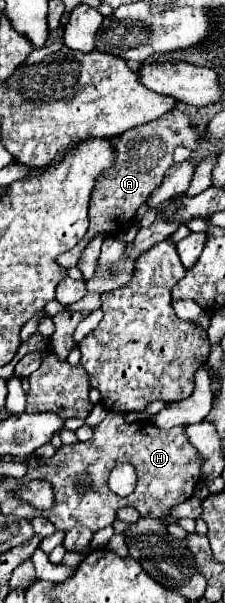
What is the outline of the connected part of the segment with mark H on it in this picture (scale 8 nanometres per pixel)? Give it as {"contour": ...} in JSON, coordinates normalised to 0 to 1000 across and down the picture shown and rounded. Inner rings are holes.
{"contour":[[[480,683],[480,690],[418,710],[418,726],[391,733],[347,733],[320,740],[276,740],[240,760],[142,760],[124,766],[116,796],[204,796],[240,809],[240,839],[196,856],[293,882],[320,872],[391,872],[436,882],[489,872],[516,859],[516,846],[551,839],[596,839],[631,856],[738,862],[756,846],[836,826],[853,826],[862,809],[898,796],[898,756],[836,733],[818,706],[800,713],[711,713],[667,700],[560,700],[542,687]],[[533,766],[569,766],[604,776],[613,806],[569,826],[498,826],[480,809],[480,786]]]}

